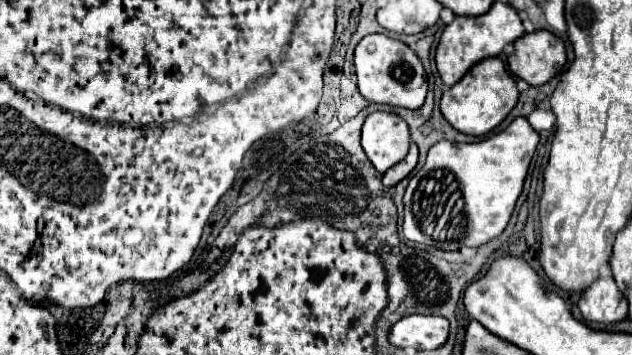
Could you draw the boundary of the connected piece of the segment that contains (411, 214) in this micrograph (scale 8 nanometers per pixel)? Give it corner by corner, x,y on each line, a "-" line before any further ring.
515,118
503,132
473,144
437,142
429,154
425,166
415,172
403,196
403,234
407,240
417,244
435,246
441,250
457,250
459,246
481,246
491,238
499,236
515,208
515,202
523,190
533,152
539,144
539,134
529,126
527,118

